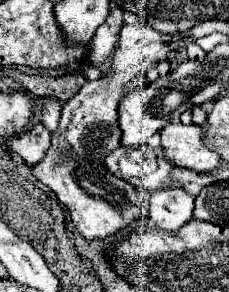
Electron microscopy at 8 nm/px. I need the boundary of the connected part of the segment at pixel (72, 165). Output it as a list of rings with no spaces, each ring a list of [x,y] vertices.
[[[125,25],[121,29],[121,41],[113,51],[109,73],[97,81],[87,81],[81,91],[65,103],[59,129],[51,139],[51,149],[47,149],[45,157],[33,167],[33,175],[69,209],[73,223],[89,241],[107,239],[111,233],[139,221],[143,211],[147,211],[147,205],[139,201],[139,189],[113,177],[105,167],[105,157],[121,145],[117,105],[125,95],[125,87],[133,83],[133,79],[143,79],[175,47],[177,41],[163,39],[159,31],[147,25]]]

